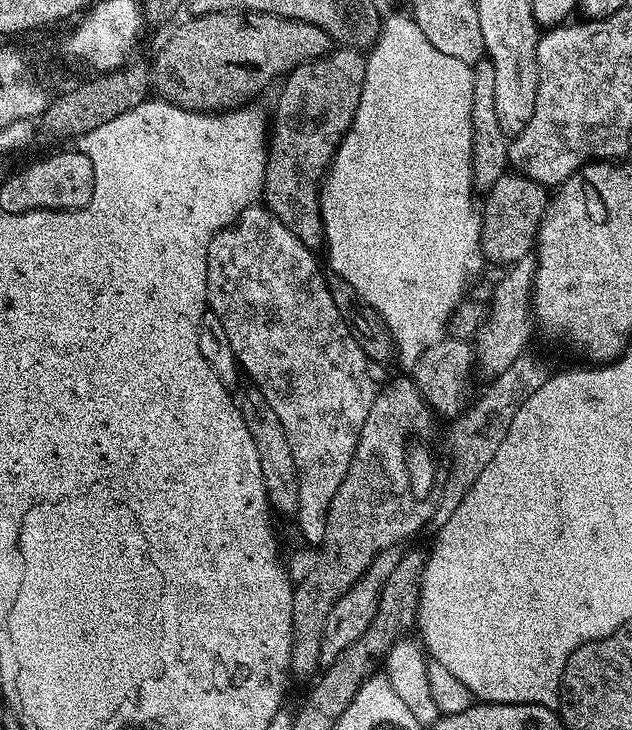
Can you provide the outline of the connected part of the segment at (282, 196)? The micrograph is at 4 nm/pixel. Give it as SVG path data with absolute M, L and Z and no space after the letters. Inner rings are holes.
M336 46L319 60L299 64L283 81L284 89L276 100L276 117L270 120L268 165L264 175L263 203L273 212L307 248L321 247L324 239L324 223L320 217L320 190L322 177L328 171L342 138L352 125L358 102L362 98L362 86L368 65L365 53L358 48Z

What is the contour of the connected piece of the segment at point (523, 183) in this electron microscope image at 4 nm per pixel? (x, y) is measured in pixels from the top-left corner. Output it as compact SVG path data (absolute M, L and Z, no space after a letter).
M509 170L505 172L503 176L498 178L498 182L494 182L494 186L492 188L487 189L485 196L488 197L486 197L485 200L482 200L482 238L480 239L480 246L484 249L485 261L491 262L493 265L503 266L511 266L513 264L517 264L518 261L523 258L523 256L529 255L529 253L531 253L536 247L536 235L538 235L540 232L540 223L542 222L542 218L548 209L548 202L550 199L549 189L545 188L543 184L534 182L526 175L523 175L515 170Z

